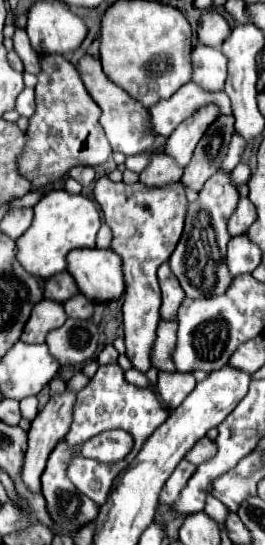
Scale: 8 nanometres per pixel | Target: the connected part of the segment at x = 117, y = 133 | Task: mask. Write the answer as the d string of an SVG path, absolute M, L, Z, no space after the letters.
M84 54L78 60L78 72L80 78L88 90L88 94L92 96L92 100L100 106L102 116L100 116L100 124L106 132L106 138L112 146L112 150L122 152L124 156L138 156L144 154L146 150L152 150L154 144L154 128L152 128L152 120L150 120L150 112L148 108L144 108L140 102L136 102L134 98L130 98L118 84L114 84L102 70L100 58L92 56L92 54Z

